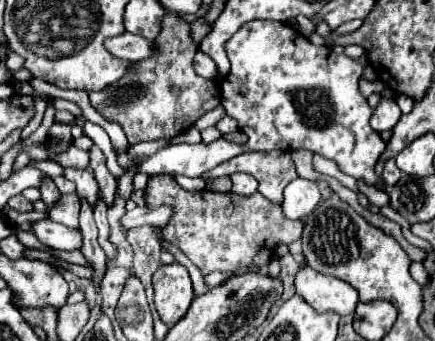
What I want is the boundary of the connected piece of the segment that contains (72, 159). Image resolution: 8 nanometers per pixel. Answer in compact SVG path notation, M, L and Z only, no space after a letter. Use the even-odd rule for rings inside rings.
M74 145L66 152L51 157L52 160L60 164L63 168L74 167L86 169L89 166L89 154Z

